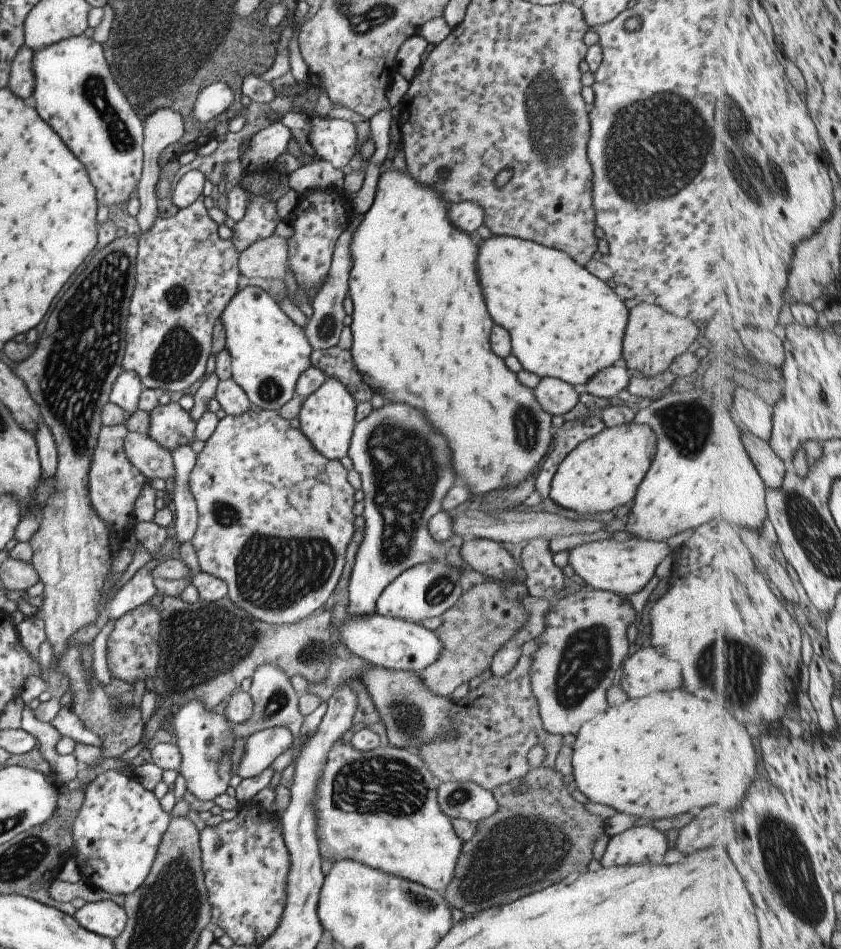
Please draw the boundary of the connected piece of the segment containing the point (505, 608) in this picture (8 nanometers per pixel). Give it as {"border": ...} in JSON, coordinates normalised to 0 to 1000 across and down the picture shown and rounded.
{"border":[[[590,611],[564,616],[555,624],[549,625],[535,643],[524,647],[523,650],[528,652],[528,656],[516,666],[524,672],[527,686],[518,698],[497,709],[498,713],[503,715],[503,722],[510,728],[522,734],[535,736],[543,723],[556,720],[561,713],[578,704],[583,704],[586,689],[627,654],[627,646],[617,633],[609,634],[598,629],[602,619],[597,613]]]}

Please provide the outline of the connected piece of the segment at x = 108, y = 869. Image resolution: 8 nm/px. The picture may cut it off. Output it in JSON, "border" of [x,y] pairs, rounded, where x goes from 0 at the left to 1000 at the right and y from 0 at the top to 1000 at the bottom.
{"border":[[[125,812],[117,817],[100,834],[101,842],[92,854],[84,875],[89,902],[95,914],[96,932],[131,942],[159,940],[174,927],[187,901],[193,882],[199,876],[203,860],[191,850],[189,841],[176,834],[165,822],[149,812]]]}

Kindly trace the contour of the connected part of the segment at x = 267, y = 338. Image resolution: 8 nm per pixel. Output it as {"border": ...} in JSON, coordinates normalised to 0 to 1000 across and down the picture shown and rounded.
{"border":[[[304,301],[282,306],[264,328],[263,342],[268,348],[268,368],[275,375],[275,398],[291,411],[300,426],[304,426],[307,430],[329,433],[351,416],[357,395],[370,386],[372,367],[363,353],[363,347],[340,333],[317,307]]]}

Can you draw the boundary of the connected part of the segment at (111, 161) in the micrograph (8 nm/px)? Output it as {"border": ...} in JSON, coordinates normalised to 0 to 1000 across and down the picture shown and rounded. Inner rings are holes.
{"border":[[[99,36],[52,50],[39,57],[39,77],[42,78],[42,92],[38,101],[40,112],[76,145],[76,152],[95,166],[105,185],[114,199],[117,217],[144,216],[162,203],[163,194],[170,180],[170,128],[157,111],[150,105],[150,100],[138,86],[131,71],[125,62],[122,48],[111,40]]]}

